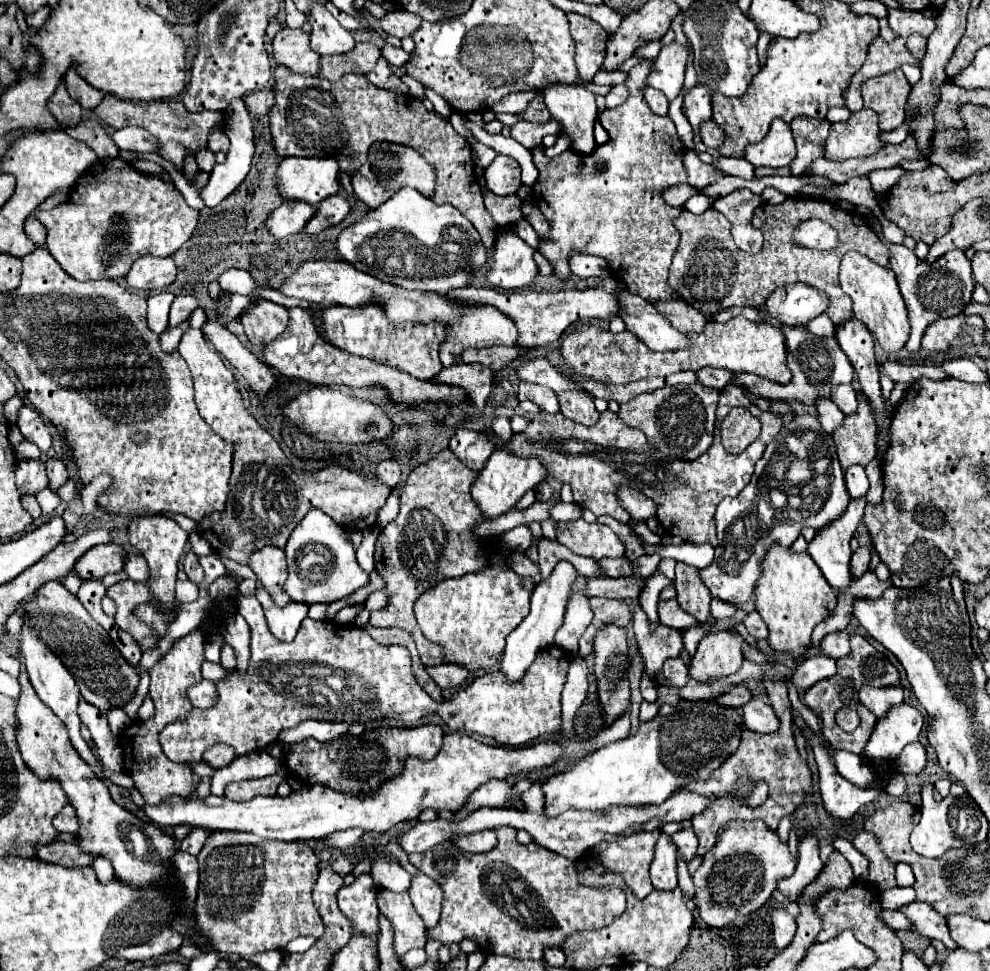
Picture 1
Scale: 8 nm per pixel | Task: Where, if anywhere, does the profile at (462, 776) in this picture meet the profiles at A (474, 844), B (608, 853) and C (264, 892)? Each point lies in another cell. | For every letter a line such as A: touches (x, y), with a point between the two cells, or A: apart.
A: apart
B: apart
C: touches (224, 830)

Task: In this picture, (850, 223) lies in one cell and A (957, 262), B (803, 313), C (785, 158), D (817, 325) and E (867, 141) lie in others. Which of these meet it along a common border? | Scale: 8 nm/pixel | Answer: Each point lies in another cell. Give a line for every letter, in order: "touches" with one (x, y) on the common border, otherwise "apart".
A: touches (880, 241)
B: touches (806, 285)
C: apart
D: touches (830, 318)
E: apart

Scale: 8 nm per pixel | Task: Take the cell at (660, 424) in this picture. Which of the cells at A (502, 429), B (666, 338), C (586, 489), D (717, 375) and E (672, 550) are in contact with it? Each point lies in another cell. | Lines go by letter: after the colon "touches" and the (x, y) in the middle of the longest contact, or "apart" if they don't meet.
A: apart
B: apart
C: touches (666, 454)
D: touches (708, 386)
E: apart

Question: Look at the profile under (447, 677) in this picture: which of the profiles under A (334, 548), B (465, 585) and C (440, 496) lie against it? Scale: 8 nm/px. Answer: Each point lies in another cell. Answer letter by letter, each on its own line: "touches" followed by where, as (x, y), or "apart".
A: apart
B: touches (458, 665)
C: touches (434, 665)

